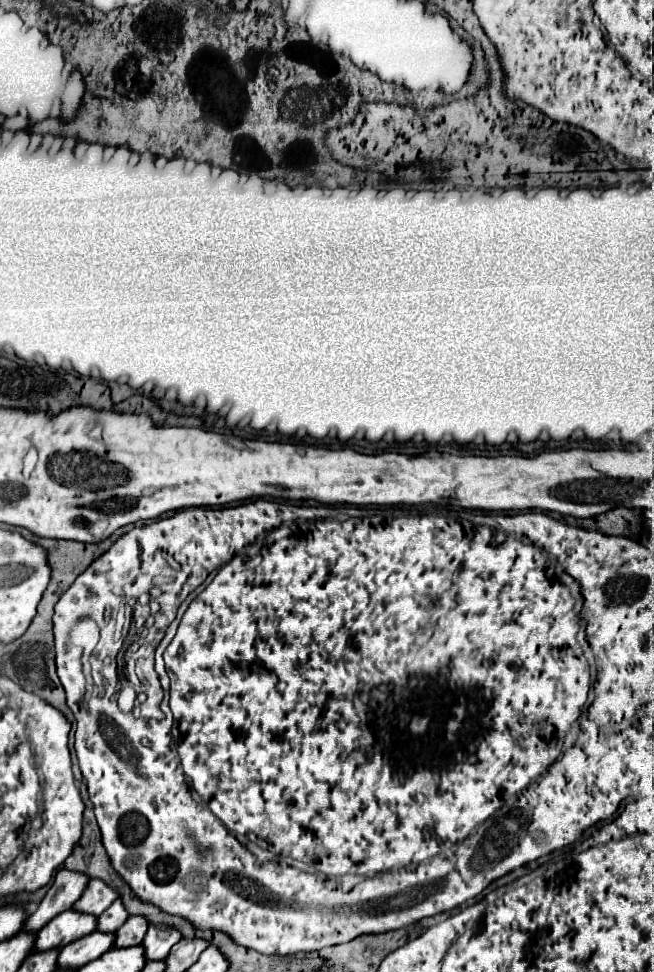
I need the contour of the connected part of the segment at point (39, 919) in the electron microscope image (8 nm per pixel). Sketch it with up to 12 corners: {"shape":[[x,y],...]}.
{"shape":[[58,869],[50,891],[26,919],[24,931],[42,929],[70,909],[88,881]]}

